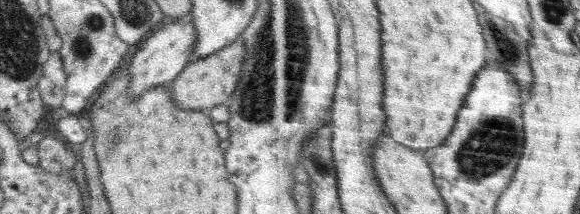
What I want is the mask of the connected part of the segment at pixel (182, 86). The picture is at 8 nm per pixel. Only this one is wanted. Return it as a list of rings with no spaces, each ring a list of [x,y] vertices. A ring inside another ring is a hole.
[[[241,38],[227,45],[221,51],[203,57],[201,59],[192,58],[179,73],[179,76],[173,81],[170,93],[174,102],[182,110],[205,111],[212,107],[227,104],[233,92],[235,92],[236,84],[239,82],[241,70],[245,59],[245,45]]]

